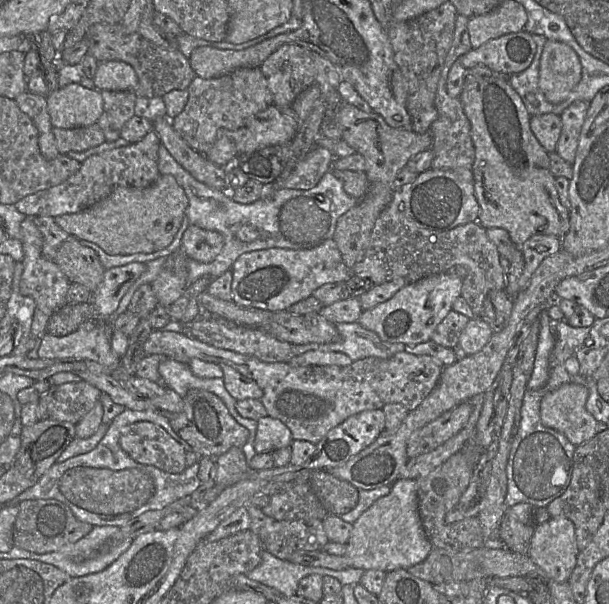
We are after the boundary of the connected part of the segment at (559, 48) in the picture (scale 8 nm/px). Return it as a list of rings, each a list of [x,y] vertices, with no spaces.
[[[547,40],[539,62],[539,89],[552,104],[563,102],[581,79],[582,66],[567,44]]]

